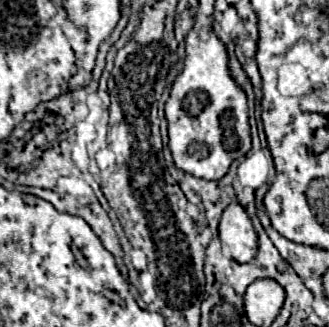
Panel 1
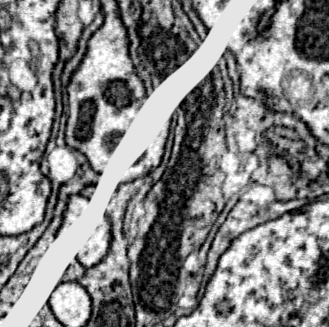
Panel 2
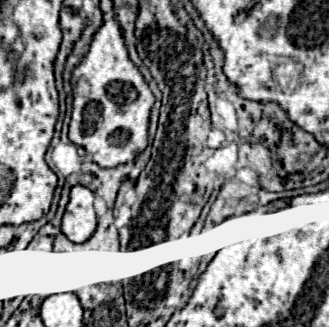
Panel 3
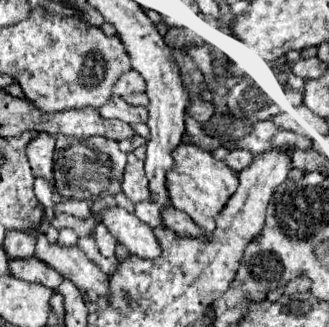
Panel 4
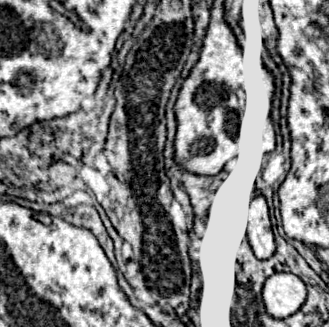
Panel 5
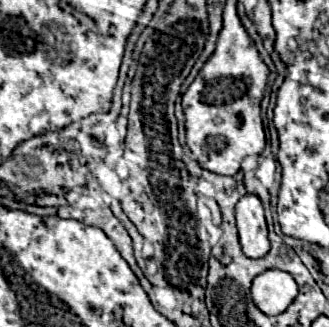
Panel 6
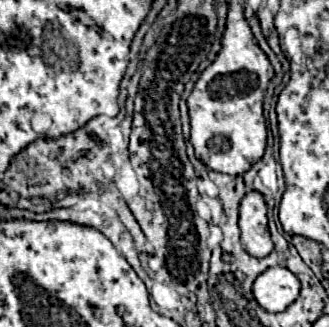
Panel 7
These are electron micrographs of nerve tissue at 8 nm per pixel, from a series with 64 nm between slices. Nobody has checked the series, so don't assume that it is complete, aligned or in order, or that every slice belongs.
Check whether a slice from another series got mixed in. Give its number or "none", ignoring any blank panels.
4

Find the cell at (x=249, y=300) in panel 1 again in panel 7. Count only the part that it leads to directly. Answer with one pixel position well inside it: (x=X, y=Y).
(x=277, y=289)

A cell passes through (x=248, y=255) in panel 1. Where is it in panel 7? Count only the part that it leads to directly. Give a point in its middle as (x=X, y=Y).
(x=257, y=241)

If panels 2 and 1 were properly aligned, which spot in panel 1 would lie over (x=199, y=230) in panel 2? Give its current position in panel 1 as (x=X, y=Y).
(x=134, y=226)

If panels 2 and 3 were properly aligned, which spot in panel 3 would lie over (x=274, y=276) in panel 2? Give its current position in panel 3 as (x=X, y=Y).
(x=270, y=283)

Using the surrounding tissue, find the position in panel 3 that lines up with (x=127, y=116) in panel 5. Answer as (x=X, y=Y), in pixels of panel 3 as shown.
(x=188, y=98)

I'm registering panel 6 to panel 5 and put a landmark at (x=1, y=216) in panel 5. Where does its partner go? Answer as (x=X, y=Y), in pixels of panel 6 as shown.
(x=6, y=216)

